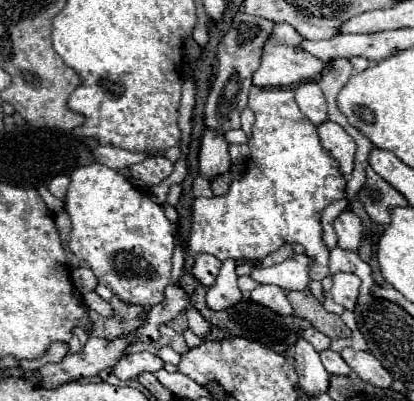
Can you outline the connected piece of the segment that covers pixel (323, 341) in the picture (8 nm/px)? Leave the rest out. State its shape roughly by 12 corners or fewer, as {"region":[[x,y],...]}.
{"region":[[309,327],[309,343],[315,351],[331,347],[331,337]]}

